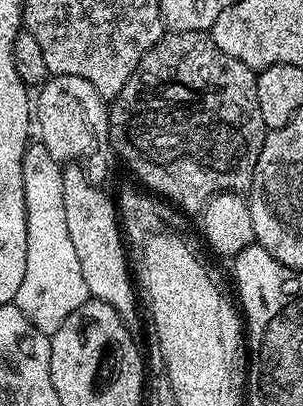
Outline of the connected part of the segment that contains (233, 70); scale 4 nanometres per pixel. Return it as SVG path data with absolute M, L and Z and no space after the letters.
M183 31L182 33L166 32L147 55L135 67L131 79L123 83L123 91L119 91L117 97L112 98L109 105L109 144L112 152L121 156L121 161L142 181L144 188L150 194L164 199L169 205L176 207L182 214L197 215L204 205L215 196L216 193L239 193L244 194L249 186L253 184L255 175L255 163L259 159L259 151L263 151L266 127L263 123L263 114L259 112L259 95L257 94L257 73L247 63L239 63L239 59L231 59L219 47L215 47L212 36L208 32Z

